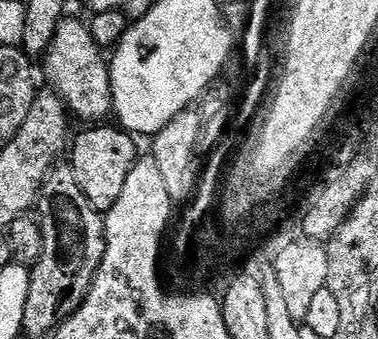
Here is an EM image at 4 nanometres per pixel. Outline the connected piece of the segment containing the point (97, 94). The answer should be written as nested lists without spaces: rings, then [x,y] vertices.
[[[66,18],[61,21],[59,30],[48,52],[43,57],[45,76],[50,80],[58,96],[65,101],[70,113],[85,122],[105,122],[114,115],[113,87],[109,73],[110,61],[106,53],[98,48],[95,38],[89,33],[89,25],[83,19]]]

